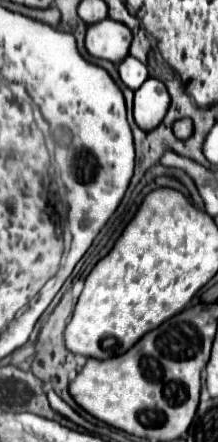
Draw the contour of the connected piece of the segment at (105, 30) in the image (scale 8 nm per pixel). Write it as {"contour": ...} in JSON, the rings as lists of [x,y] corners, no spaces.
{"contour":[[[105,18],[87,28],[85,48],[95,58],[119,64],[129,54],[131,38],[131,30],[125,24]]]}

